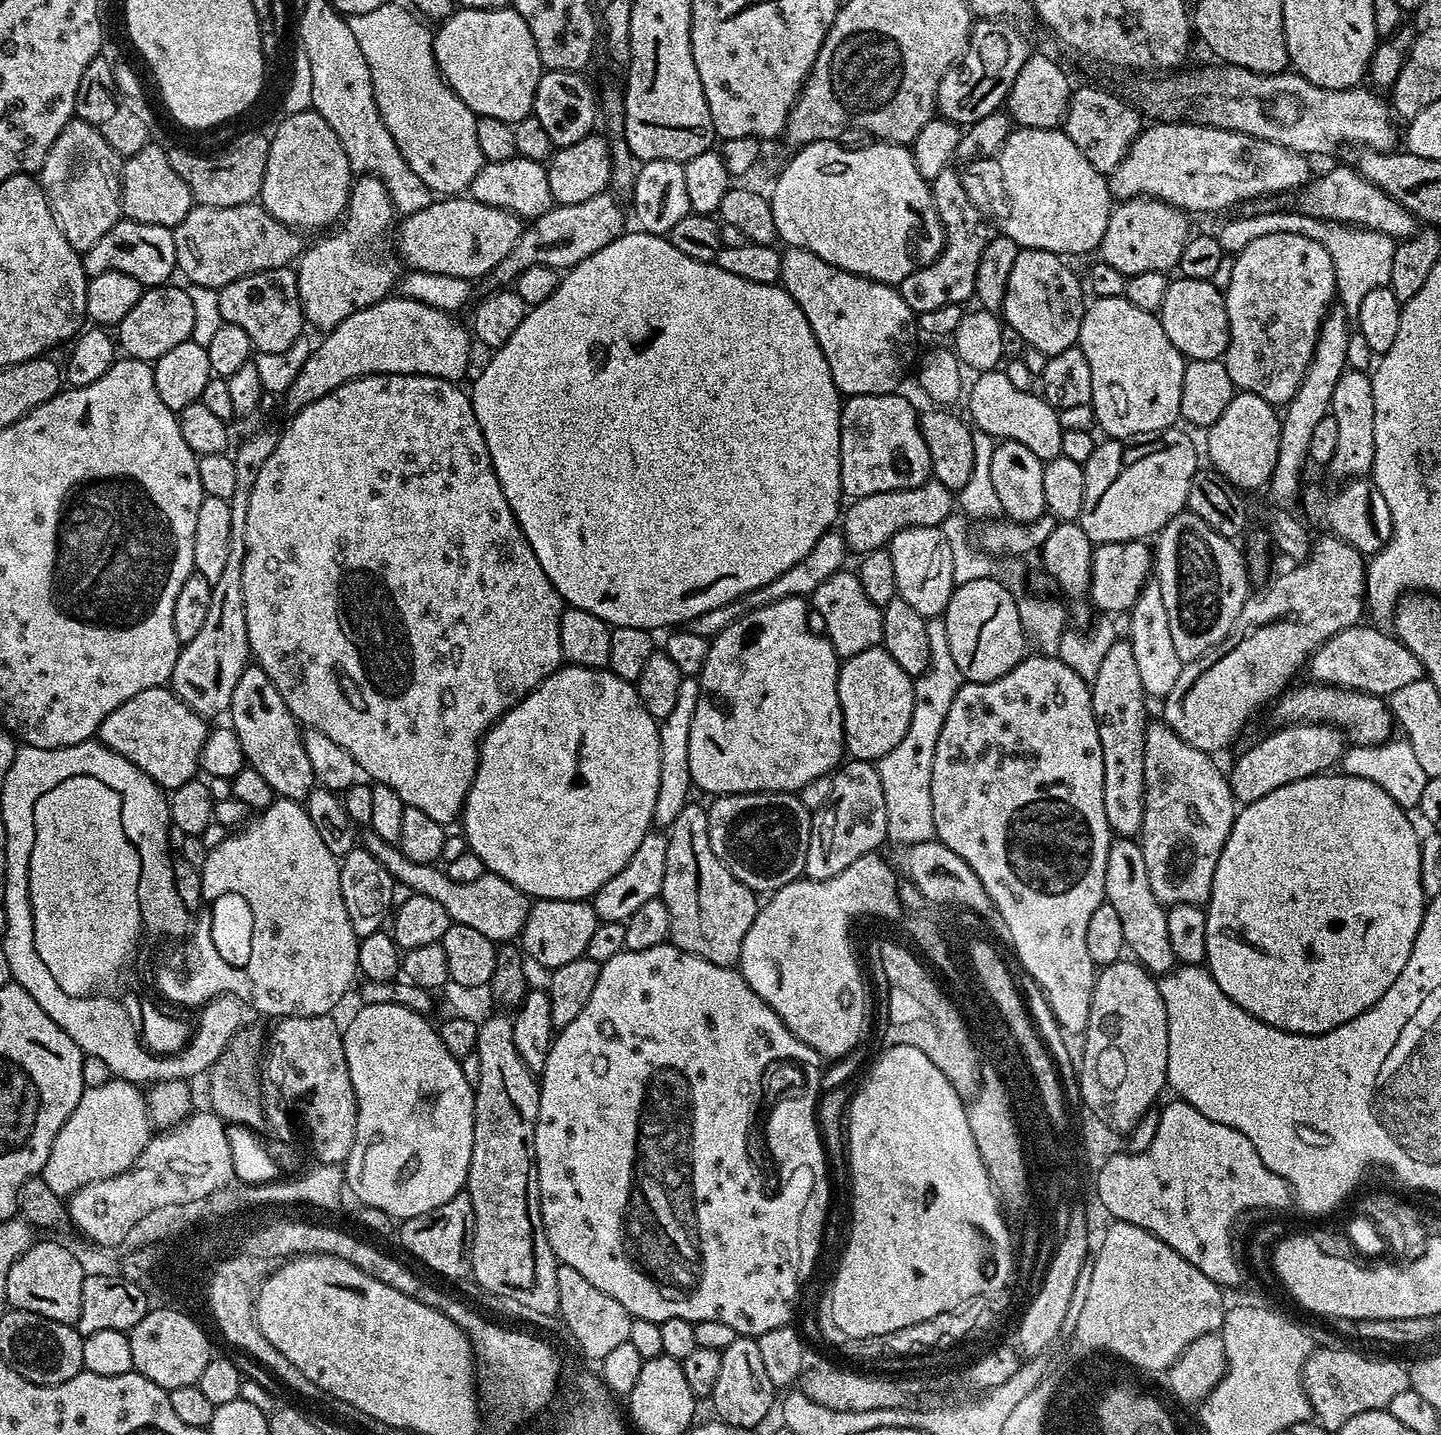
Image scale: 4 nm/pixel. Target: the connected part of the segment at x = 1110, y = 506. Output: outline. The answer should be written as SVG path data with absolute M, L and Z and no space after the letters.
M1173 426L1143 442L1133 443L1136 445L1124 453L1120 453L1116 445L1119 443L1097 443L1094 454L1090 454L1084 464L1086 498L1082 498L1078 521L1093 545L1147 541L1159 534L1170 518L1185 511L1190 482L1198 471L1198 464L1196 444L1183 430Z

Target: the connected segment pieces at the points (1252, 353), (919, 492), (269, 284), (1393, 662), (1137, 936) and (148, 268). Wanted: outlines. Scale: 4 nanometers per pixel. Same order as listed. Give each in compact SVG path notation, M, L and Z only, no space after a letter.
M1266 234L1234 257L1230 286L1224 292L1228 348L1222 359L1226 374L1230 374L1233 389L1254 394L1273 406L1287 405L1310 366L1324 315L1337 299L1334 263L1318 240L1299 234Z
M930 478L922 486L914 486L906 490L890 490L878 494L866 494L857 496L851 501L852 504L843 509L842 535L845 545L852 548L857 554L873 552L885 547L898 534L898 530L906 530L910 526L941 527L946 517L954 512L952 506L953 489L939 484L935 478Z
M291 267L255 272L230 282L218 292L218 310L222 310L225 324L246 330L256 352L278 354L287 352L306 328L304 311L300 305L296 273Z
M1361 622L1346 630L1338 630L1315 652L1306 665L1311 679L1318 684L1332 684L1336 688L1349 688L1381 698L1390 697L1394 690L1425 679L1424 667L1407 646L1393 635L1367 628Z
M1131 837L1113 839L1107 852L1104 897L1121 919L1125 947L1131 953L1134 952L1133 957L1155 975L1160 976L1171 971L1175 967L1176 959L1167 933L1168 915L1165 907L1158 903L1154 898L1154 892L1150 890L1145 855L1142 854L1139 841Z
M121 218L117 224L110 226L90 250L83 253L84 273L89 276L121 272L130 274L130 278L138 278L145 286L163 286L173 279L177 271L176 251L174 250L174 234L166 226L150 226L146 222L134 222Z

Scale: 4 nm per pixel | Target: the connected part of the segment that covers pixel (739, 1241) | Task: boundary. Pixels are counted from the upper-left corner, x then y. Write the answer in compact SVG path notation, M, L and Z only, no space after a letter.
M671 942L650 946L650 950L622 951L600 965L598 982L582 1014L570 1026L555 1033L544 1071L539 1077L540 1105L536 1119L534 1154L540 1187L540 1213L546 1238L559 1263L574 1266L593 1286L598 1286L610 1298L622 1302L637 1320L649 1320L660 1325L666 1318L686 1318L693 1322L722 1322L739 1335L758 1337L766 1330L793 1323L792 1311L802 1290L796 1287L796 1212L781 1210L779 1202L768 1204L760 1196L760 1187L748 1168L744 1152L744 1132L751 1119L752 1099L756 1084L760 1084L760 1068L772 1056L796 1056L804 1064L815 1061L817 1054L806 1042L799 1040L774 1014L774 1010L744 981L735 967L718 966L698 958Z

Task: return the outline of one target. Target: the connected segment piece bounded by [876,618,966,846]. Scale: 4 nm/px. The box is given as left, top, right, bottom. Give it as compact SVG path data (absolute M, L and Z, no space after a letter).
M929 619L928 633L932 657L927 670L914 680L914 714L910 718L910 730L906 730L906 738L876 764L878 778L882 778L882 794L886 794L888 840L903 846L921 844L936 835L934 798L930 798L934 750L938 746L938 734L942 734L942 722L946 722L946 714L950 714L950 702L954 702L954 694L966 683L962 670L958 670L950 654L943 619Z

